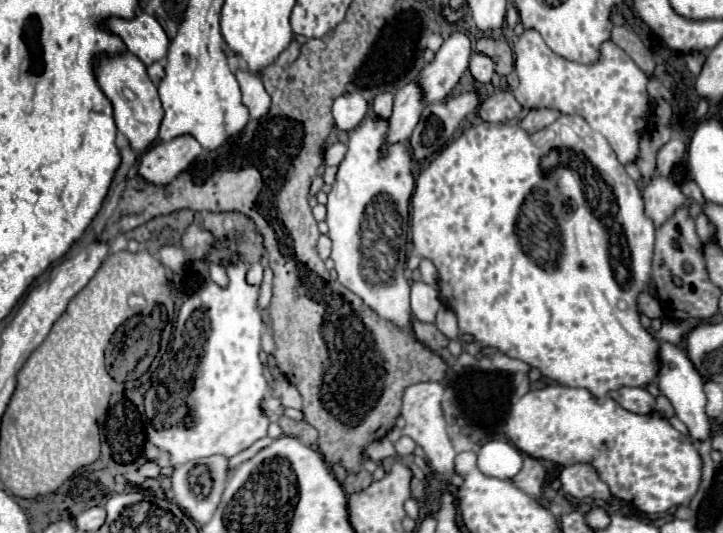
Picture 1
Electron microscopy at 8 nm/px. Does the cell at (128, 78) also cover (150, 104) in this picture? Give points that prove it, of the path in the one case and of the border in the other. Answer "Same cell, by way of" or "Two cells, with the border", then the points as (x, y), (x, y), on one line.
Same cell, by way of (144, 100)

